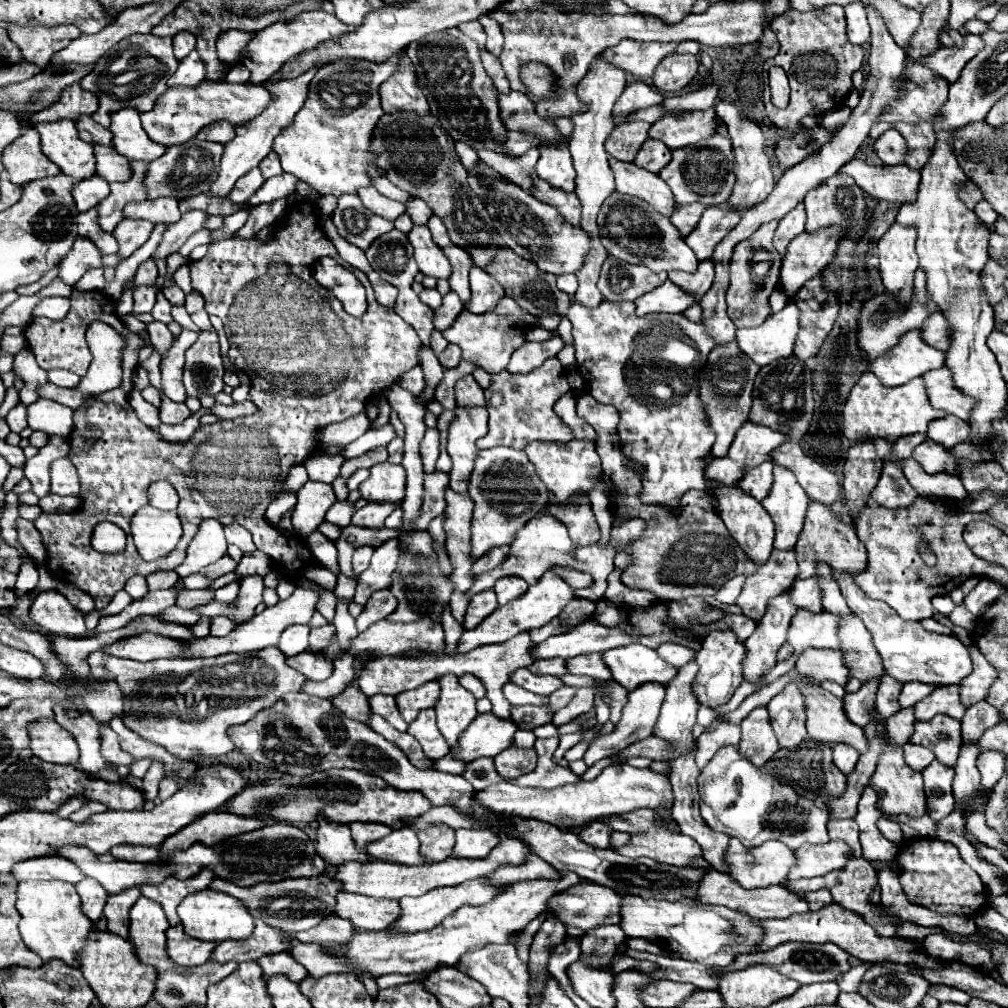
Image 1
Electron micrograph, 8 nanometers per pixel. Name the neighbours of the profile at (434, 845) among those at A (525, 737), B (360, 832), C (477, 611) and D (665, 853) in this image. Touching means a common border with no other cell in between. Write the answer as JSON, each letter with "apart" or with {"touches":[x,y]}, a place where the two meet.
{"A":"apart","B":"apart","C":"apart","D":"apart"}

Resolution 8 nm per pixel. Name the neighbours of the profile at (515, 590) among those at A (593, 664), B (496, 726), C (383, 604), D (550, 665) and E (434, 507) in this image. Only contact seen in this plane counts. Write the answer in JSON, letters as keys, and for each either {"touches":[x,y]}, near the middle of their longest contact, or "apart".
{"A":"apart","B":"apart","C":"apart","D":"apart","E":"apart"}

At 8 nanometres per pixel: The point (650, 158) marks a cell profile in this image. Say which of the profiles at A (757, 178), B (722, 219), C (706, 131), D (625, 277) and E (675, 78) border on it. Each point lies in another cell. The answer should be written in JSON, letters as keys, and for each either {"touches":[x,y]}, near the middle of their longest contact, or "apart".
{"A":"apart","B":"apart","C":{"touches":[662,142]},"D":"apart","E":"apart"}

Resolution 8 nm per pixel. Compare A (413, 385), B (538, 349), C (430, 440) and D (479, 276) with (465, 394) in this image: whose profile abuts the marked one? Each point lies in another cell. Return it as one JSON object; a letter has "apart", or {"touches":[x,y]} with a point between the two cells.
{"A":"apart","B":"apart","C":"apart","D":"apart"}

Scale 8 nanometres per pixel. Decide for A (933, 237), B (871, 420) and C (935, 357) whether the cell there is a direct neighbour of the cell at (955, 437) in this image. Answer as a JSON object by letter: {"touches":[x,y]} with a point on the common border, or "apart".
{"A":{"touches":[953,446]},"B":{"touches":[933,420]},"C":"apart"}

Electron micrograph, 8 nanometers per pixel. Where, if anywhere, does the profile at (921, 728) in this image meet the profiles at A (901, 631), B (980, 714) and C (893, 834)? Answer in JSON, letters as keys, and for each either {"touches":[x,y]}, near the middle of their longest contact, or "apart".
{"A":"apart","B":{"touches":[961,732]},"C":"apart"}

